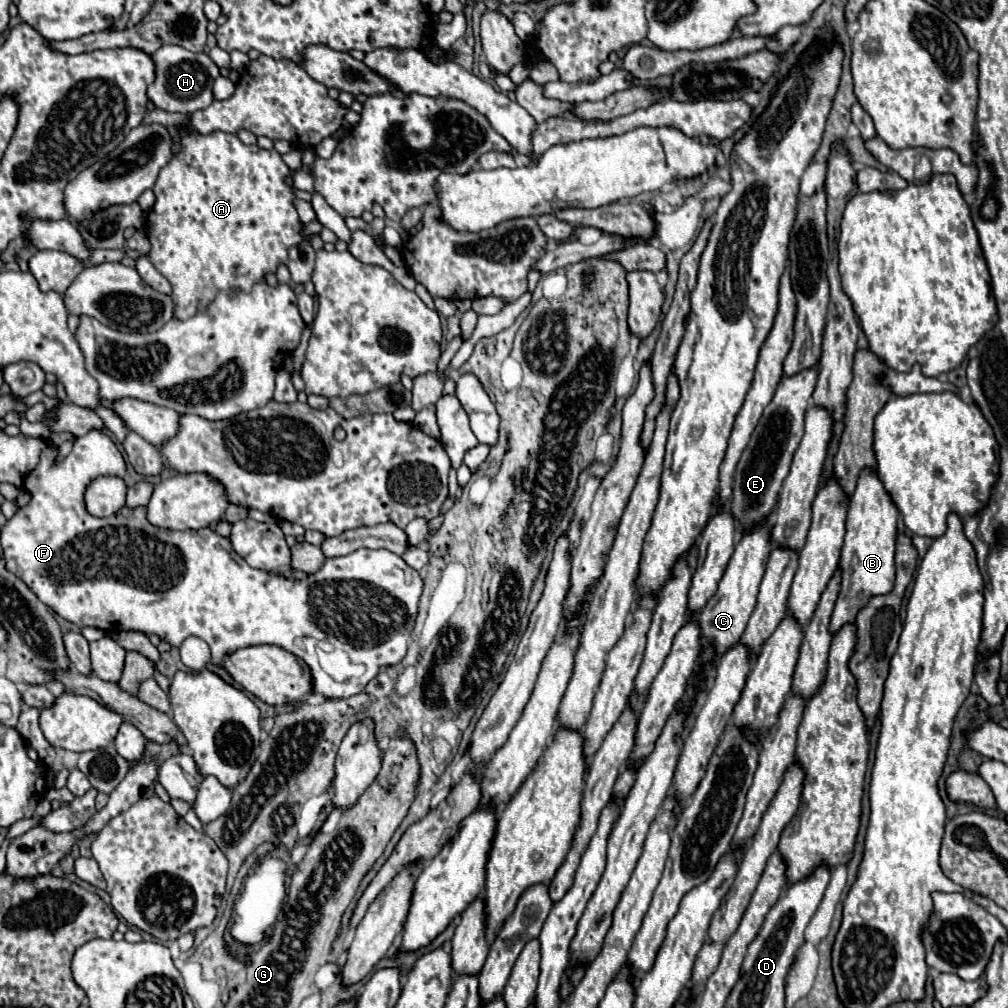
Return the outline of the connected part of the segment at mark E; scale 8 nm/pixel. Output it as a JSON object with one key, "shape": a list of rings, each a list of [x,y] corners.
{"shape":[[[819,364],[815,368],[799,370],[793,376],[783,376],[773,400],[763,410],[763,416],[737,464],[735,480],[733,480],[733,496],[731,496],[731,514],[739,522],[741,528],[747,528],[751,522],[761,520],[771,514],[779,488],[789,474],[791,458],[803,438],[803,418],[811,400],[811,394],[817,384]]]}

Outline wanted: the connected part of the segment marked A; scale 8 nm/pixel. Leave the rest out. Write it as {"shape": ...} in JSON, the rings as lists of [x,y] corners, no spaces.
{"shape":[[[193,132],[193,134],[187,134],[187,136],[181,138],[181,152],[177,152],[177,156],[165,168],[161,168],[161,172],[159,172],[159,178],[157,178],[155,186],[153,186],[153,192],[157,196],[157,202],[155,202],[153,210],[149,210],[149,214],[147,214],[147,238],[151,242],[149,260],[169,280],[169,284],[173,288],[171,296],[173,296],[173,302],[177,304],[175,318],[185,320],[185,318],[201,312],[201,308],[205,308],[205,304],[209,304],[219,290],[225,290],[225,288],[241,288],[241,290],[249,292],[249,288],[255,282],[261,282],[263,280],[263,276],[265,276],[267,270],[275,272],[277,264],[285,264],[287,262],[287,250],[293,244],[299,244],[303,240],[309,240],[309,238],[303,238],[301,236],[301,222],[299,222],[297,210],[293,208],[293,202],[291,202],[293,200],[293,190],[283,182],[287,174],[291,174],[291,170],[287,168],[287,164],[283,162],[283,158],[279,156],[277,150],[263,150],[257,144],[247,146],[235,134],[227,134],[227,132],[199,134],[199,132]]]}

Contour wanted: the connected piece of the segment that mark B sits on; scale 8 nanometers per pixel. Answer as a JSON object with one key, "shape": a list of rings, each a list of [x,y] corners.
{"shape":[[[863,468],[857,488],[849,500],[847,512],[847,534],[841,550],[841,592],[831,616],[831,632],[835,634],[843,624],[853,622],[857,608],[867,604],[869,596],[891,592],[895,580],[895,538],[897,538],[897,516],[899,510],[885,490],[879,474],[873,468]]]}

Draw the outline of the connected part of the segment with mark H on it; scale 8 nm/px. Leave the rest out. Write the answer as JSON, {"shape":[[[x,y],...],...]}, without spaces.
{"shape":[[[161,46],[153,54],[155,64],[155,80],[147,86],[147,96],[155,104],[155,108],[165,112],[181,112],[181,114],[193,114],[197,110],[207,108],[213,102],[213,82],[219,76],[219,68],[213,64],[213,60],[205,54],[193,54],[181,46]]]}

